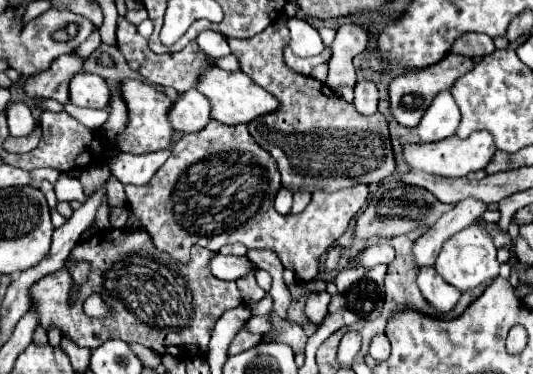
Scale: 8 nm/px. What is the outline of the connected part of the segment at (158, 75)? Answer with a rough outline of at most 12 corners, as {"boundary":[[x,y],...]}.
{"boundary":[[127,20],[117,48],[151,84],[191,90],[207,66],[191,40],[173,54],[155,54]]}

